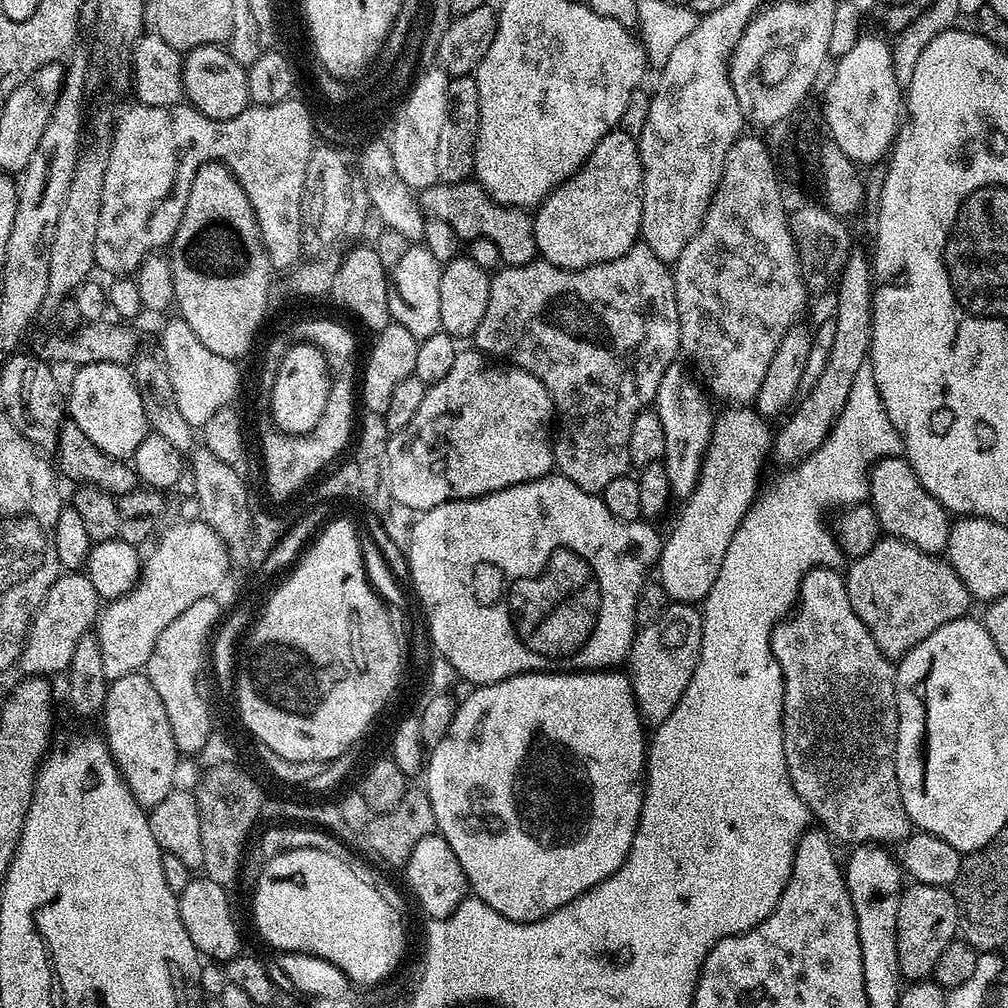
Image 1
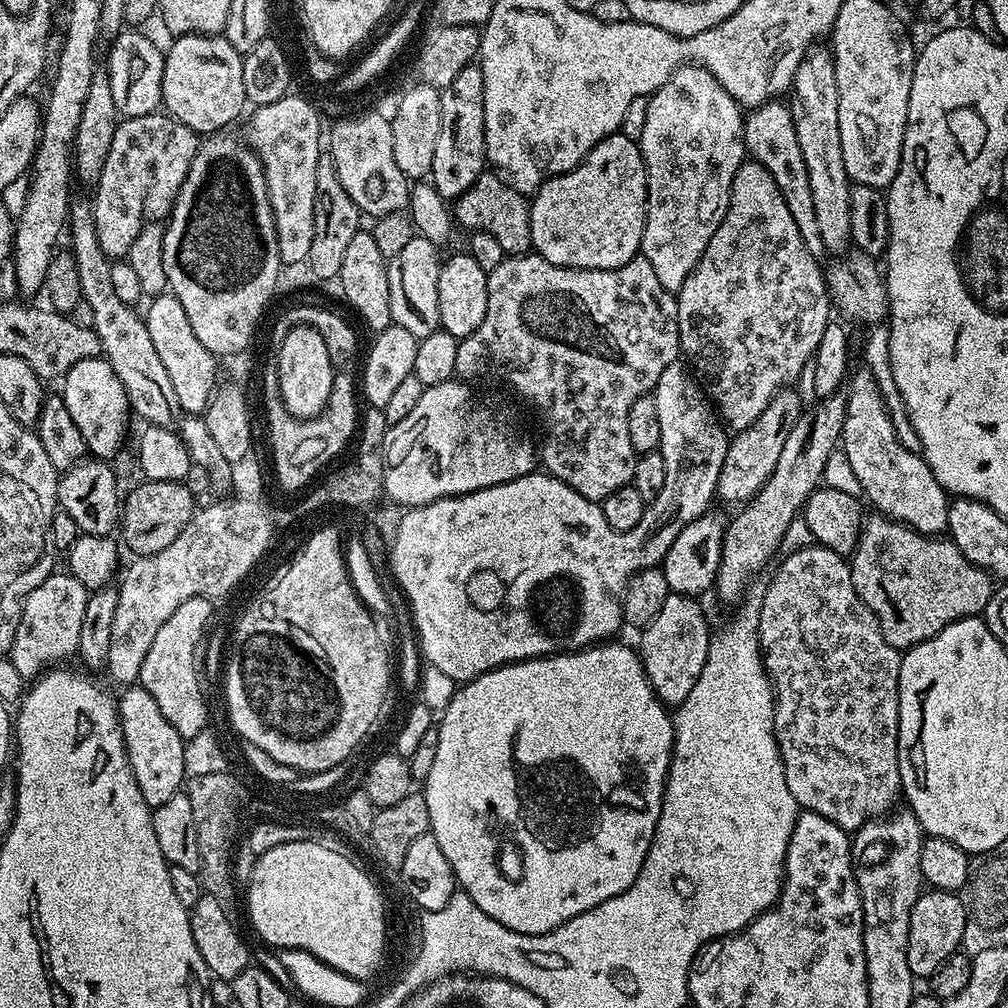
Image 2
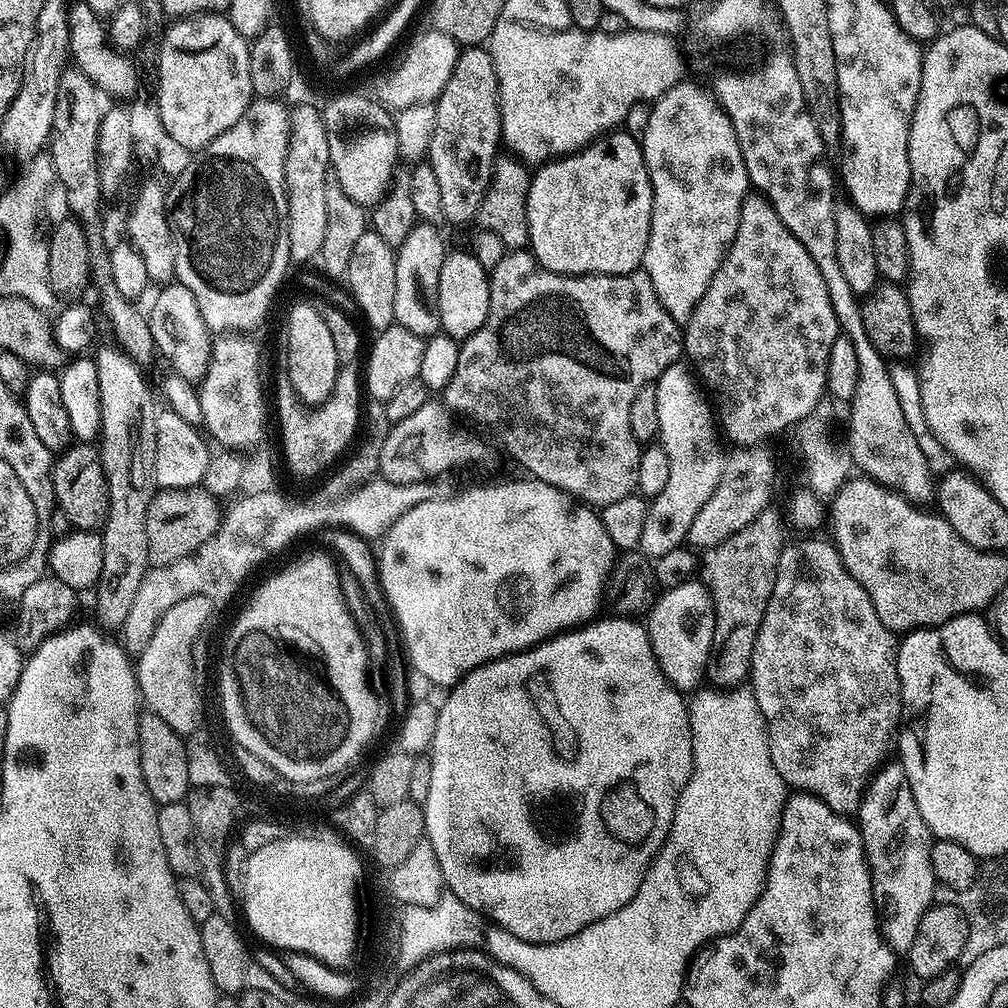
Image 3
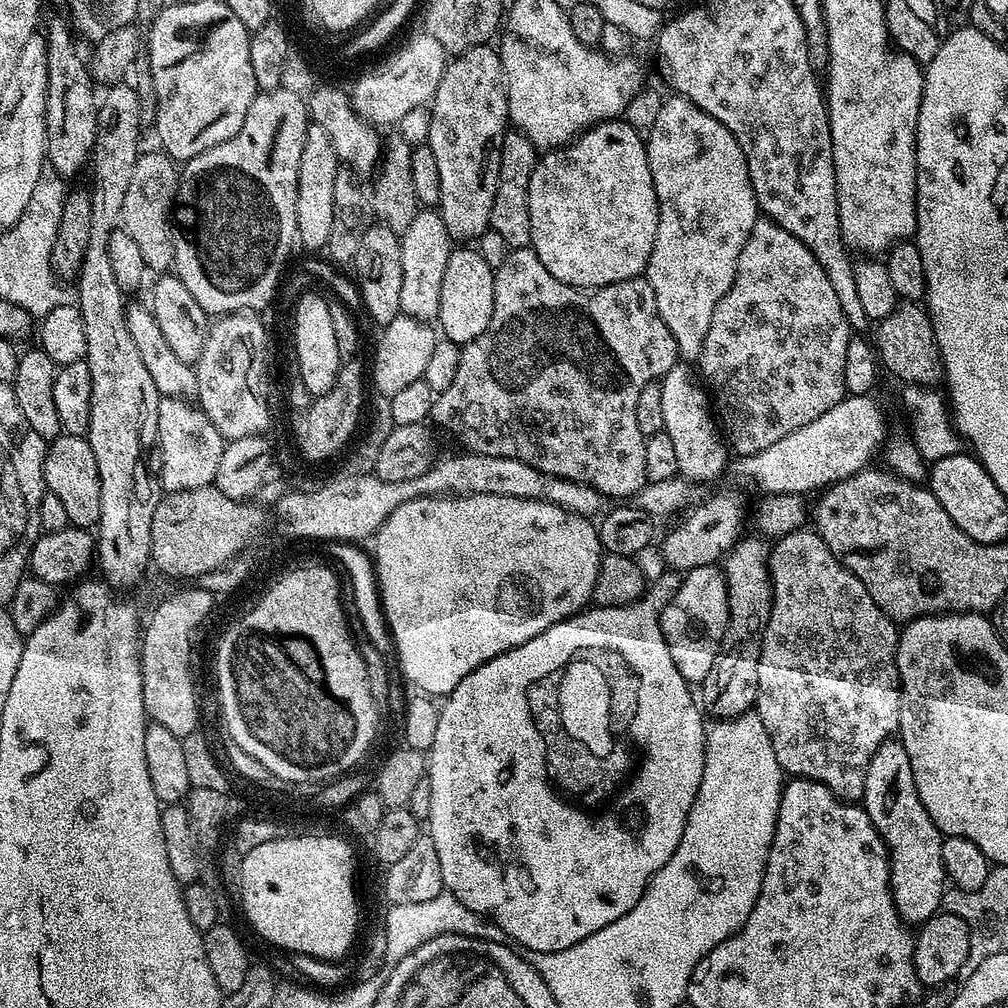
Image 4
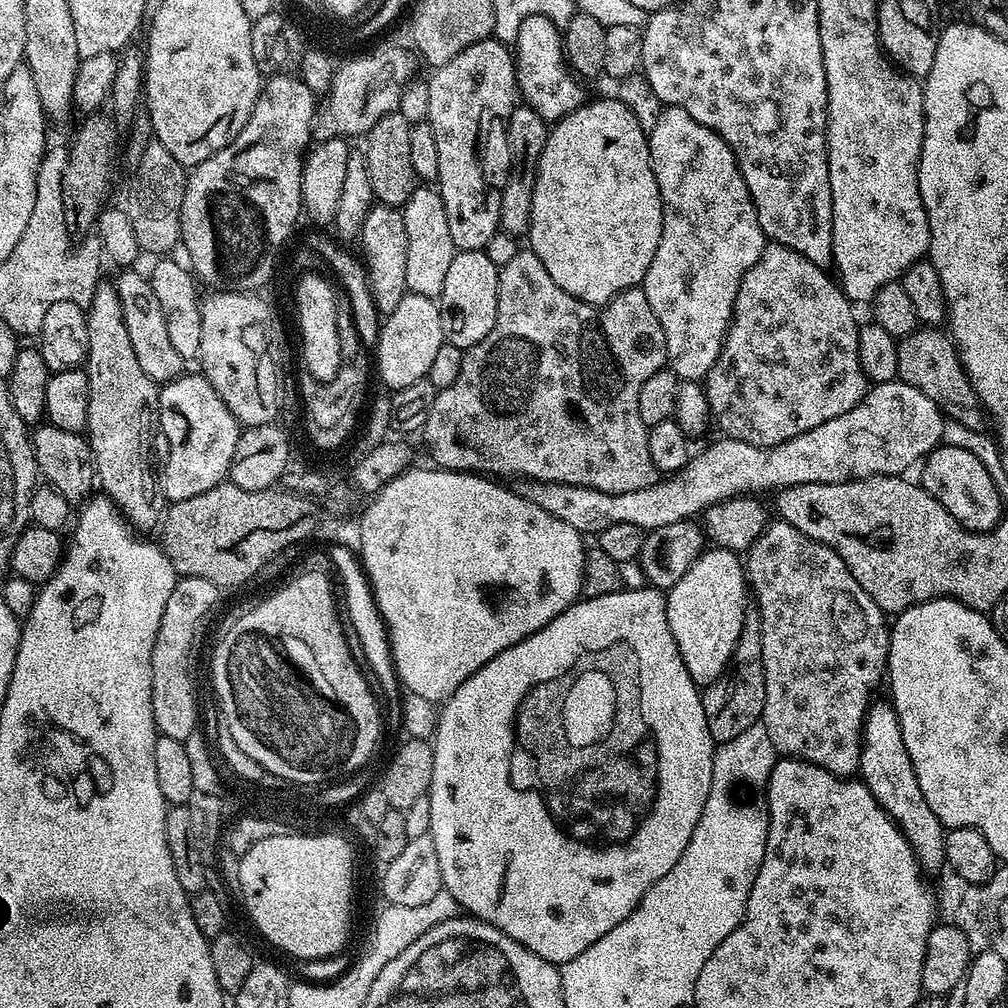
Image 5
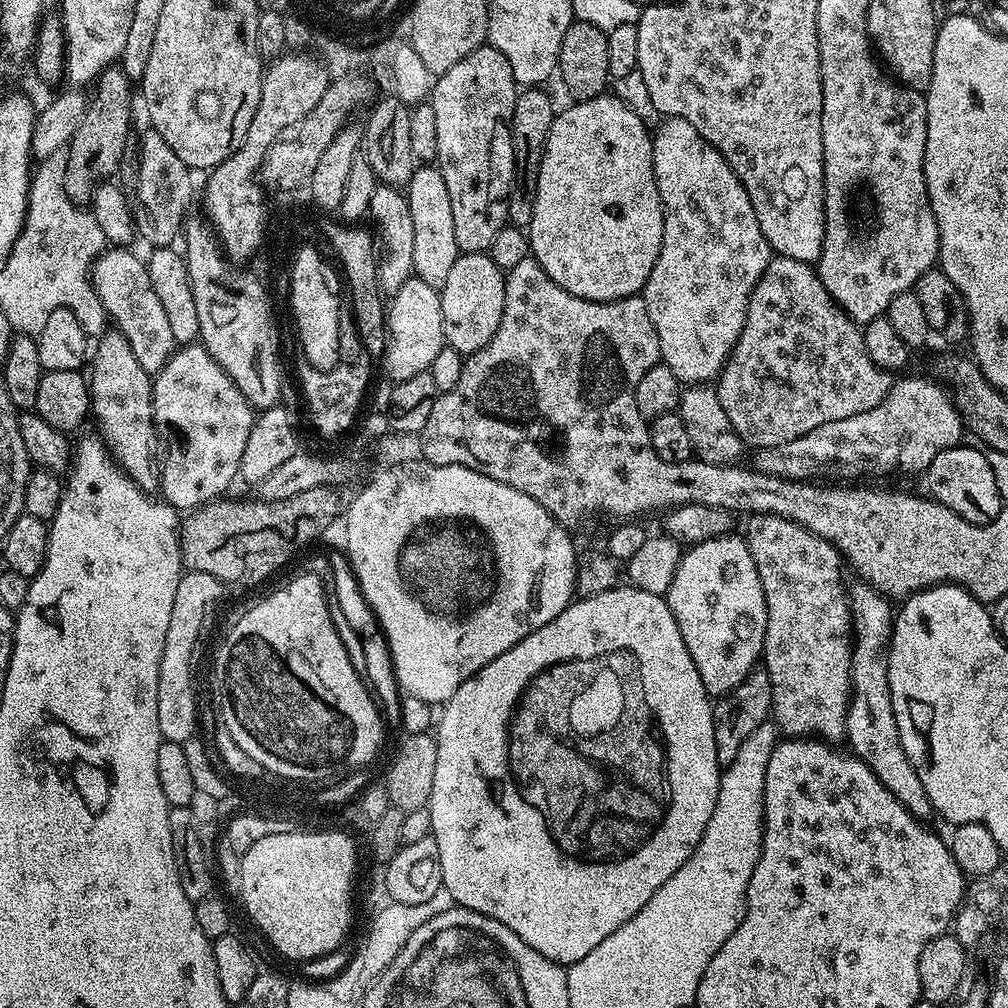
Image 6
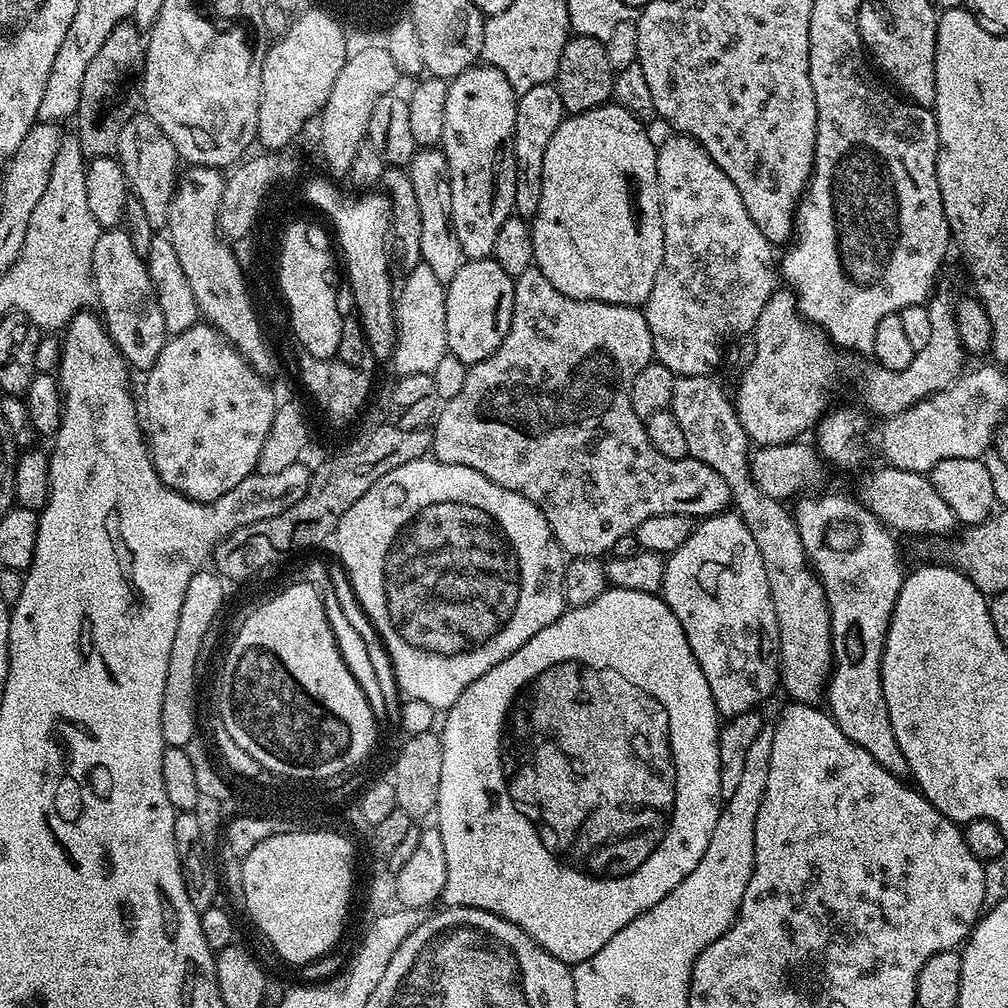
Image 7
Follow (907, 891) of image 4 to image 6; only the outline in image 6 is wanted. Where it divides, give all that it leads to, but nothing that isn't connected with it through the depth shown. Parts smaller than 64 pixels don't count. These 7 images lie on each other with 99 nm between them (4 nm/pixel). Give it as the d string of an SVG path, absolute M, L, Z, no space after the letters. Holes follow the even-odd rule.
M856 582L850 588L850 603L852 605L852 628L854 639L852 642L852 694L848 702L848 717L846 718L846 744L849 749L880 779L882 786L890 790L910 810L910 814L917 820L927 821L927 816L933 815L934 809L922 781L918 779L918 770L906 758L906 750L902 750L902 738L898 734L896 715L892 705L892 695L888 685L888 650L892 639L892 625L894 623L894 608L891 608L889 597L881 596L876 589L866 583Z

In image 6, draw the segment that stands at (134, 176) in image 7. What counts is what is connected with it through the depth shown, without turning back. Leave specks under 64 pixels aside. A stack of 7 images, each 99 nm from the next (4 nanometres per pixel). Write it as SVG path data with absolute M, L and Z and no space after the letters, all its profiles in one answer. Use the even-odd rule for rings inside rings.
M155 130L147 131L140 136L140 173L136 176L134 219L141 241L144 239L148 246L166 248L173 243L172 239L175 236L177 239L181 235L184 221L189 215L188 207L192 204L193 173L182 162L182 158L178 158L178 154L174 154L174 150L170 150L170 146L166 146L166 138L162 138L162 134L158 134Z

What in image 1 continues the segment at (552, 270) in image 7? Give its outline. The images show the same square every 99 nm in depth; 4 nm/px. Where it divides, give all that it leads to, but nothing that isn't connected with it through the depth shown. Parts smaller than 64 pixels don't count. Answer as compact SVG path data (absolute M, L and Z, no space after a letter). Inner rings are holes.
M622 130L606 134L583 166L535 209L532 225L537 253L554 266L570 269L622 258L640 240L643 181L637 137Z

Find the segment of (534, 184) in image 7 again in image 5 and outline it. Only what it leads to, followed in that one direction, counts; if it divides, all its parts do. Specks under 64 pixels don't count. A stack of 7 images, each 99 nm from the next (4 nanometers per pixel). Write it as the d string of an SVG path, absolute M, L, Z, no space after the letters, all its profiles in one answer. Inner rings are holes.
M520 102L512 109L506 127L508 130L508 149L512 152L512 169L508 172L508 181L502 190L500 231L517 238L524 238L527 237L530 226L536 167L542 158L542 150L546 146L549 125L532 107Z

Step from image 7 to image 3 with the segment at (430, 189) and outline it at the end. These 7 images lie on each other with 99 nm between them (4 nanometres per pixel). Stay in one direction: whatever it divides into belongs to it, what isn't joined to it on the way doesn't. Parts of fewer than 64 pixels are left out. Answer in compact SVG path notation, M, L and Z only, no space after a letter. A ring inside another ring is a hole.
M417 222L410 230L406 242L395 249L394 314L396 323L422 337L435 336L441 331L438 314L438 277L442 275L442 262L446 255L441 229L435 224Z

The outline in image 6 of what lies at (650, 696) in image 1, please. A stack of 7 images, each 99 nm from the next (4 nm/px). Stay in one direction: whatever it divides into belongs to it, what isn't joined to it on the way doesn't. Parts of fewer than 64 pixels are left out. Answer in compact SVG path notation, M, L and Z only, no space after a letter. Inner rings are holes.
M725 534L691 545L681 555L680 564L666 593L668 608L678 622L682 642L686 642L686 650L690 650L690 658L694 658L694 666L698 666L702 686L706 686L712 698L733 692L748 677L761 659L766 638L768 607L762 594L762 582L758 578L758 566L754 566L747 539L743 535L736 535Z

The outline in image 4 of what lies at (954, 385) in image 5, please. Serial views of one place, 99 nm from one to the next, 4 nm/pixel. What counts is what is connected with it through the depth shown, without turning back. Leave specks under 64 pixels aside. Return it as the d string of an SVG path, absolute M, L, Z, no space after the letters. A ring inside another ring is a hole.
M897 303L894 311L878 321L875 328L874 347L883 371L885 368L890 375L904 380L905 385L936 386L936 383L941 383L944 367L940 361L940 351L936 346L934 330L927 311L919 303Z

